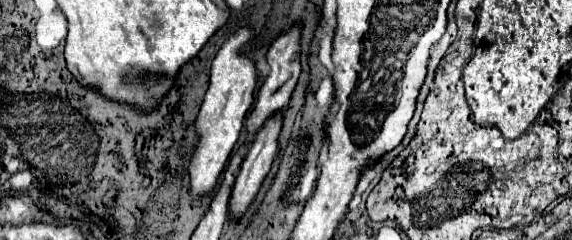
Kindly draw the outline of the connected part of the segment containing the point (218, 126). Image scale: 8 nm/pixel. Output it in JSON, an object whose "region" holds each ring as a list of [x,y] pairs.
{"region":[[[241,28],[235,36],[231,36],[223,44],[223,48],[219,50],[219,54],[213,60],[209,90],[205,94],[205,102],[203,102],[199,118],[197,118],[199,144],[195,146],[195,152],[193,152],[189,168],[187,168],[187,172],[191,176],[191,192],[195,196],[207,194],[215,188],[215,184],[217,184],[217,180],[229,160],[231,150],[239,140],[243,120],[253,104],[253,90],[255,90],[255,82],[257,82],[255,80],[255,66],[249,58],[239,54],[241,46],[245,42],[249,42],[251,38],[253,38],[253,30]]]}

